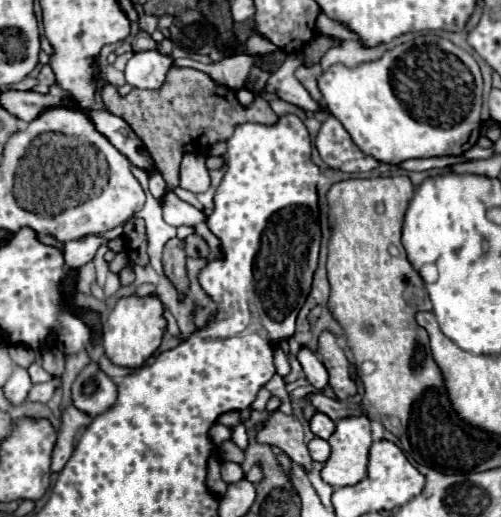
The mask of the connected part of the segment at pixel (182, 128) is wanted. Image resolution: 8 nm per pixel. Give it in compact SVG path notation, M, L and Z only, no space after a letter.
M173 66L167 72L165 84L157 90L133 88L127 96L121 96L113 84L105 84L101 90L101 98L105 108L111 114L123 118L131 126L131 130L139 136L139 140L143 140L147 152L151 152L155 166L159 168L159 172L167 182L167 190L171 192L179 186L179 162L185 150L205 150L219 140L229 140L235 126L243 122L259 122L259 124L277 122L277 114L261 98L255 86L247 82L245 88L255 94L251 106L241 106L237 100L237 92L217 84L211 76L193 68Z

